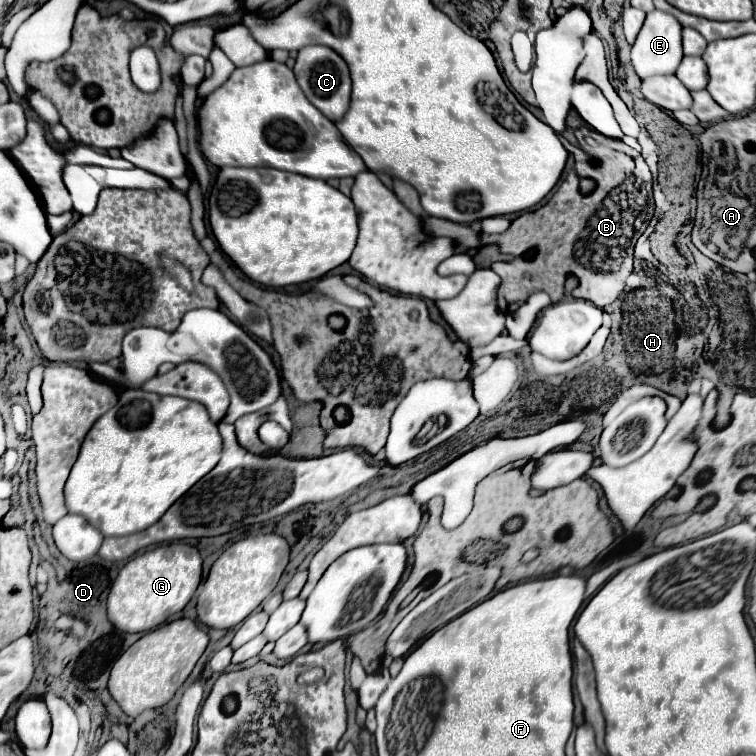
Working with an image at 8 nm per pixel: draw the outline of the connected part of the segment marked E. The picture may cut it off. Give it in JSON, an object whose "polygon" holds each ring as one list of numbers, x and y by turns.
{"polygon":[[649,12,631,48,631,62,639,78,675,74,681,58,681,24,671,14]]}

